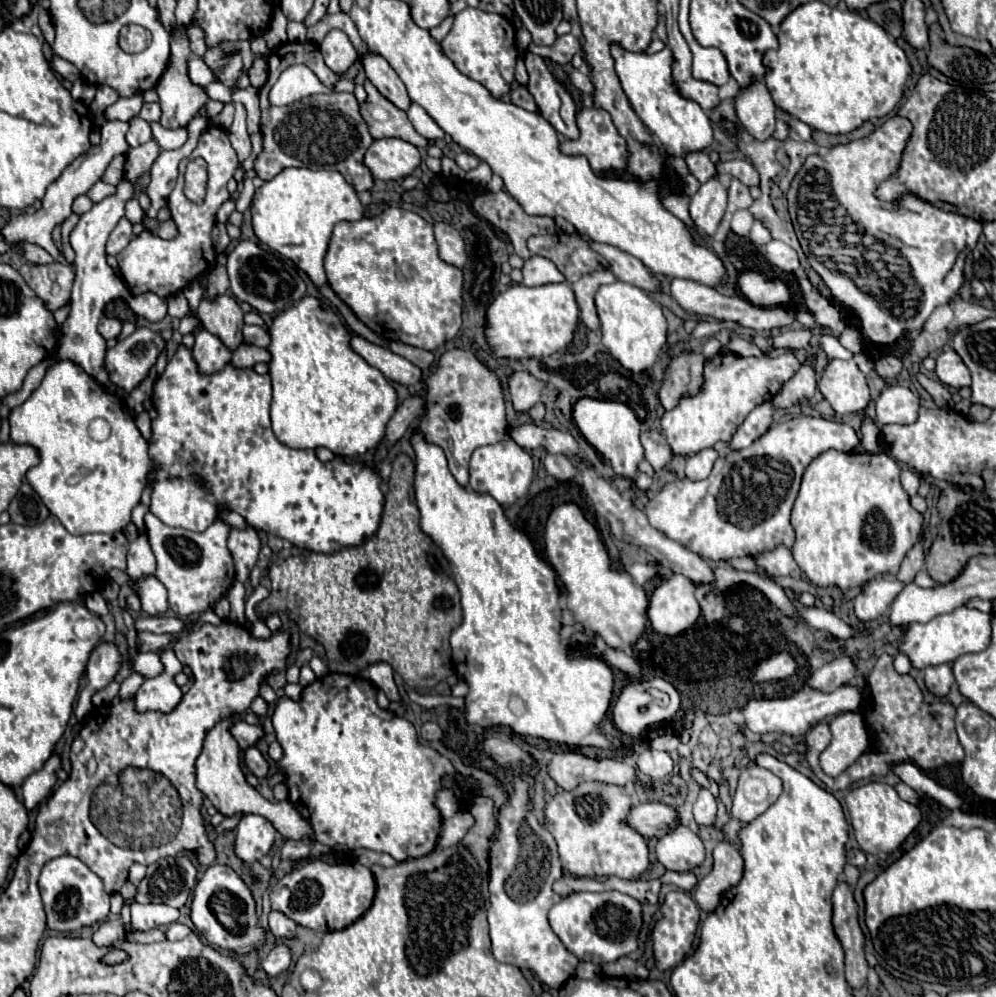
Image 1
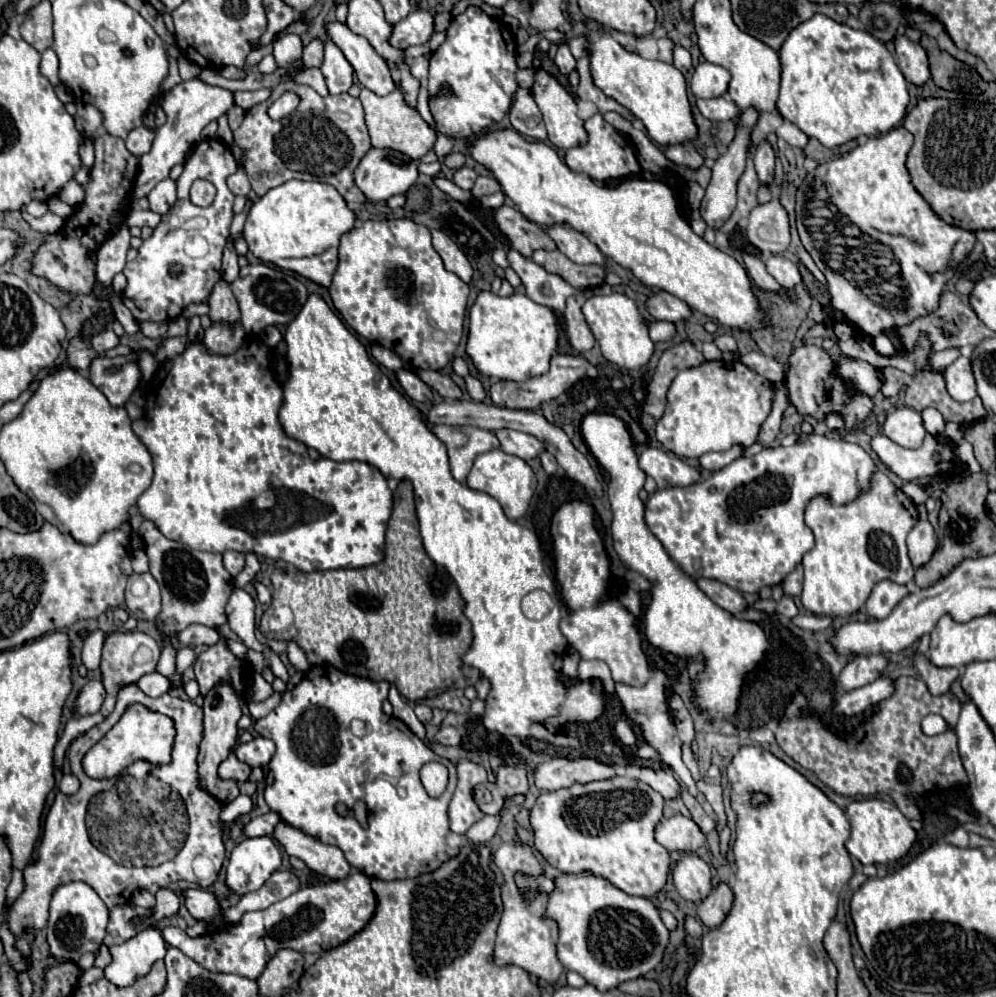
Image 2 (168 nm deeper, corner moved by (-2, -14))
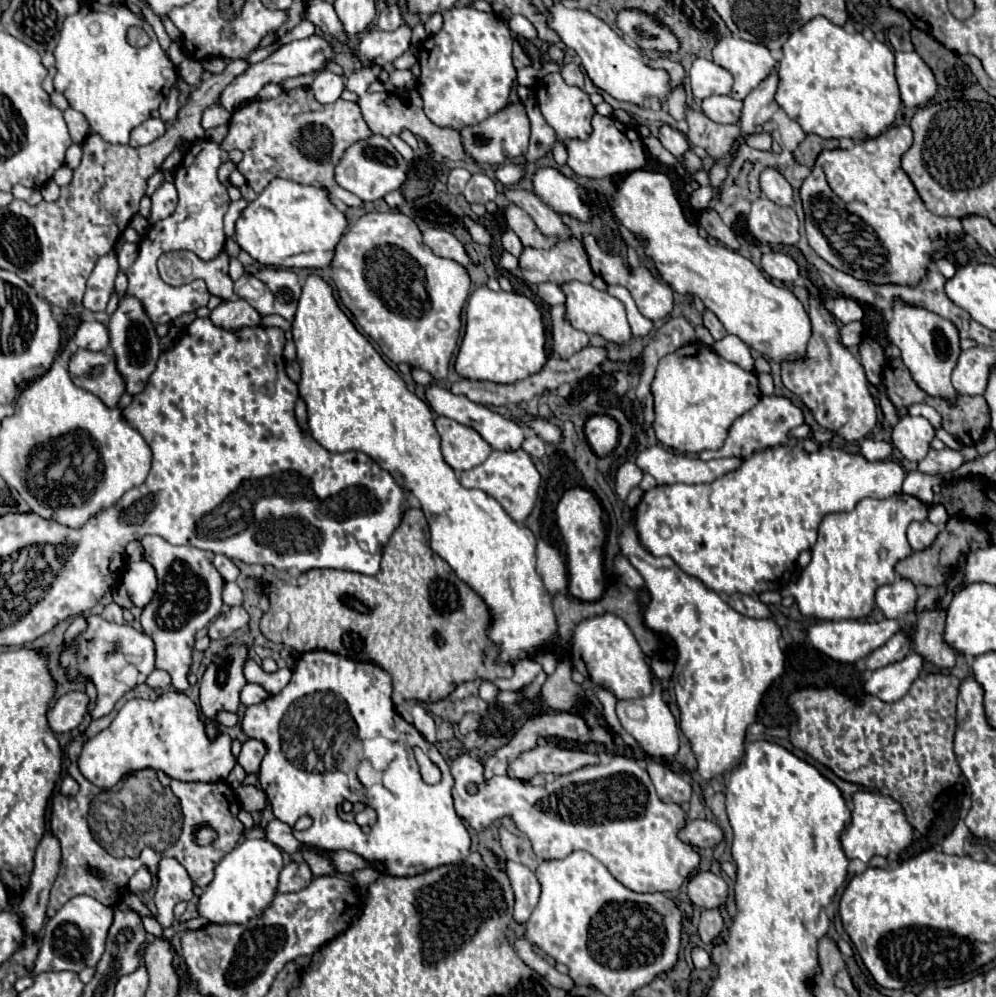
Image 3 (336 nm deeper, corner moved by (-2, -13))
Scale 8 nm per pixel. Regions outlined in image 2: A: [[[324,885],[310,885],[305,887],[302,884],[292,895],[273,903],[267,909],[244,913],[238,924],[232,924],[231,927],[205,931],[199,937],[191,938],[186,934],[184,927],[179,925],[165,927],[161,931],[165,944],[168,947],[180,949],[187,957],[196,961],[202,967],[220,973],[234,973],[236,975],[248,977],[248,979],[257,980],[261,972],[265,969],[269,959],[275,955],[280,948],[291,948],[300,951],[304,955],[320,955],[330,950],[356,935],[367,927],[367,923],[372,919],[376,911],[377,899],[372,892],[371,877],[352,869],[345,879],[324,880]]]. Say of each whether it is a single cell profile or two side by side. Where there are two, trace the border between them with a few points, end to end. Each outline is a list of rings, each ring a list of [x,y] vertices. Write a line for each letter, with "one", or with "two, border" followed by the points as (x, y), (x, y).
A: one

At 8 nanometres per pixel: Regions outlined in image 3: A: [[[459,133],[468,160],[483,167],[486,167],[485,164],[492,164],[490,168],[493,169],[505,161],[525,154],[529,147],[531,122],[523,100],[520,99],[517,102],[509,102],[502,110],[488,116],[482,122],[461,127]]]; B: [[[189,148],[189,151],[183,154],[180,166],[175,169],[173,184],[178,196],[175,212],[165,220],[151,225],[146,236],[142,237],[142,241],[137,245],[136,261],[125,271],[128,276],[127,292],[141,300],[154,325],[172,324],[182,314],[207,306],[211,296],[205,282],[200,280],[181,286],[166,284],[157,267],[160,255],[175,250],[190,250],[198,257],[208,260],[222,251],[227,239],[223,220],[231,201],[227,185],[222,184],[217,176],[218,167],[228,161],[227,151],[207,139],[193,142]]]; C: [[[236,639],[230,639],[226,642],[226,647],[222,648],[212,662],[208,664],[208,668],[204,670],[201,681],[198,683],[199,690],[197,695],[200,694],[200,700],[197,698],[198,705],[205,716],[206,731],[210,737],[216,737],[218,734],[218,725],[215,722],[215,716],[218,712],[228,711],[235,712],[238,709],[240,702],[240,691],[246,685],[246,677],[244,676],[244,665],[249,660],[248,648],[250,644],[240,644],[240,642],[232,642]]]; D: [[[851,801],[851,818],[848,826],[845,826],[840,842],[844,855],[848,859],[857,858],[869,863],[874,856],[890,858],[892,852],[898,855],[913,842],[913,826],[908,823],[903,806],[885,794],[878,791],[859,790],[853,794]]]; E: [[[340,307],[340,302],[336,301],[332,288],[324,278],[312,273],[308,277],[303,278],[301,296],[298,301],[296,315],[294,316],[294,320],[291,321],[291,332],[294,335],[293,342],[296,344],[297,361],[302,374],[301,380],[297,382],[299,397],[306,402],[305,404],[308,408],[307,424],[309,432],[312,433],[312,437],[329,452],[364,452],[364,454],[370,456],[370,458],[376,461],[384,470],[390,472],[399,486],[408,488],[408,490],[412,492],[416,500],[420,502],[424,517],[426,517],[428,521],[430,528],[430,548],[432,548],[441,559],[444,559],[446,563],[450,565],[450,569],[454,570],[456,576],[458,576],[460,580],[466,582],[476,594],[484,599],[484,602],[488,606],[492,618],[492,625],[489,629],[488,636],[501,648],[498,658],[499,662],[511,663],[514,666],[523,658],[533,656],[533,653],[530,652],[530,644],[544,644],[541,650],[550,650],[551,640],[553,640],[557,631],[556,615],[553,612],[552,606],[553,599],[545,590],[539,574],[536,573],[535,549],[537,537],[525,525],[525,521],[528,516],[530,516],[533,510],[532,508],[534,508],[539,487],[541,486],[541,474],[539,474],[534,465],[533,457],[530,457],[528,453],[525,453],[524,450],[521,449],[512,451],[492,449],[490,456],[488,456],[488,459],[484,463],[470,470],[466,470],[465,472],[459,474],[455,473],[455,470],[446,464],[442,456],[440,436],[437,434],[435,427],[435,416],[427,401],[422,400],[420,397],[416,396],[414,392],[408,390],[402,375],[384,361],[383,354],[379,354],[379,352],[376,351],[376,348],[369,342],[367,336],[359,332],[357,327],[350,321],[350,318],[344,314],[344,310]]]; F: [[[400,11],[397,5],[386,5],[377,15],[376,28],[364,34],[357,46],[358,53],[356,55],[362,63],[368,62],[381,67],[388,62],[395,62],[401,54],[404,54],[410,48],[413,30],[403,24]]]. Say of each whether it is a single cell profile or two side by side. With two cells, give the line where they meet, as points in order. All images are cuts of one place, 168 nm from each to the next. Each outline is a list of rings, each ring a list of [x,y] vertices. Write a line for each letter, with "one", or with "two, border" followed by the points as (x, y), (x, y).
A: one
B: one
C: one
D: one
E: two, border (458, 474), (458, 480), (465, 487), (483, 490), (515, 521), (524, 525)
F: two, border (403, 24), (392, 31), (384, 31), (376, 27)

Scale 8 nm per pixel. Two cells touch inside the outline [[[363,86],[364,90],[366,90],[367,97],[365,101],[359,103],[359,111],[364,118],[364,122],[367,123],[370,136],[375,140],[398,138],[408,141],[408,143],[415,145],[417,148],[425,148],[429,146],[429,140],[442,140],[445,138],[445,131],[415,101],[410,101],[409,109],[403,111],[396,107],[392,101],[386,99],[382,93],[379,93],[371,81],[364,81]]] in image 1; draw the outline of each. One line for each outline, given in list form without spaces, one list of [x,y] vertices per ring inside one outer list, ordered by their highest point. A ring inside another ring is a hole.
[[[364,81],[364,90],[367,97],[359,103],[359,111],[367,123],[370,136],[377,139],[398,138],[415,145],[415,147],[429,146],[429,139],[425,139],[414,129],[412,122],[408,119],[406,111],[399,109],[386,99],[371,81]]]
[[[410,101],[409,109],[406,111],[408,119],[412,122],[414,129],[425,139],[442,140],[445,137],[445,131],[436,124],[436,121],[426,113],[415,101]]]

